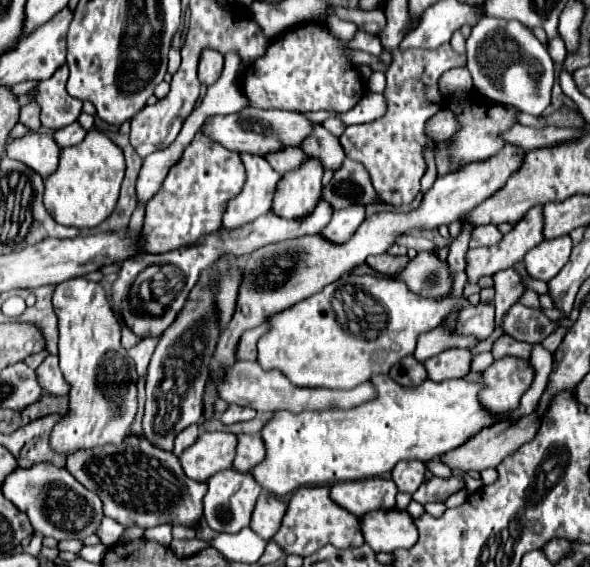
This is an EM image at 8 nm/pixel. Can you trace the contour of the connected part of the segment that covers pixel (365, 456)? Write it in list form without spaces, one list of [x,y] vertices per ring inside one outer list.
[[[388,375],[370,377],[378,397],[358,405],[358,409],[322,409],[318,413],[272,413],[272,419],[260,429],[260,437],[266,447],[266,457],[254,465],[248,473],[256,477],[258,485],[272,495],[288,495],[304,485],[334,485],[340,481],[356,481],[376,475],[386,475],[402,459],[436,459],[450,449],[466,443],[484,427],[494,425],[502,417],[490,415],[478,401],[482,385],[462,379],[450,381],[422,381],[414,387],[402,387]]]

